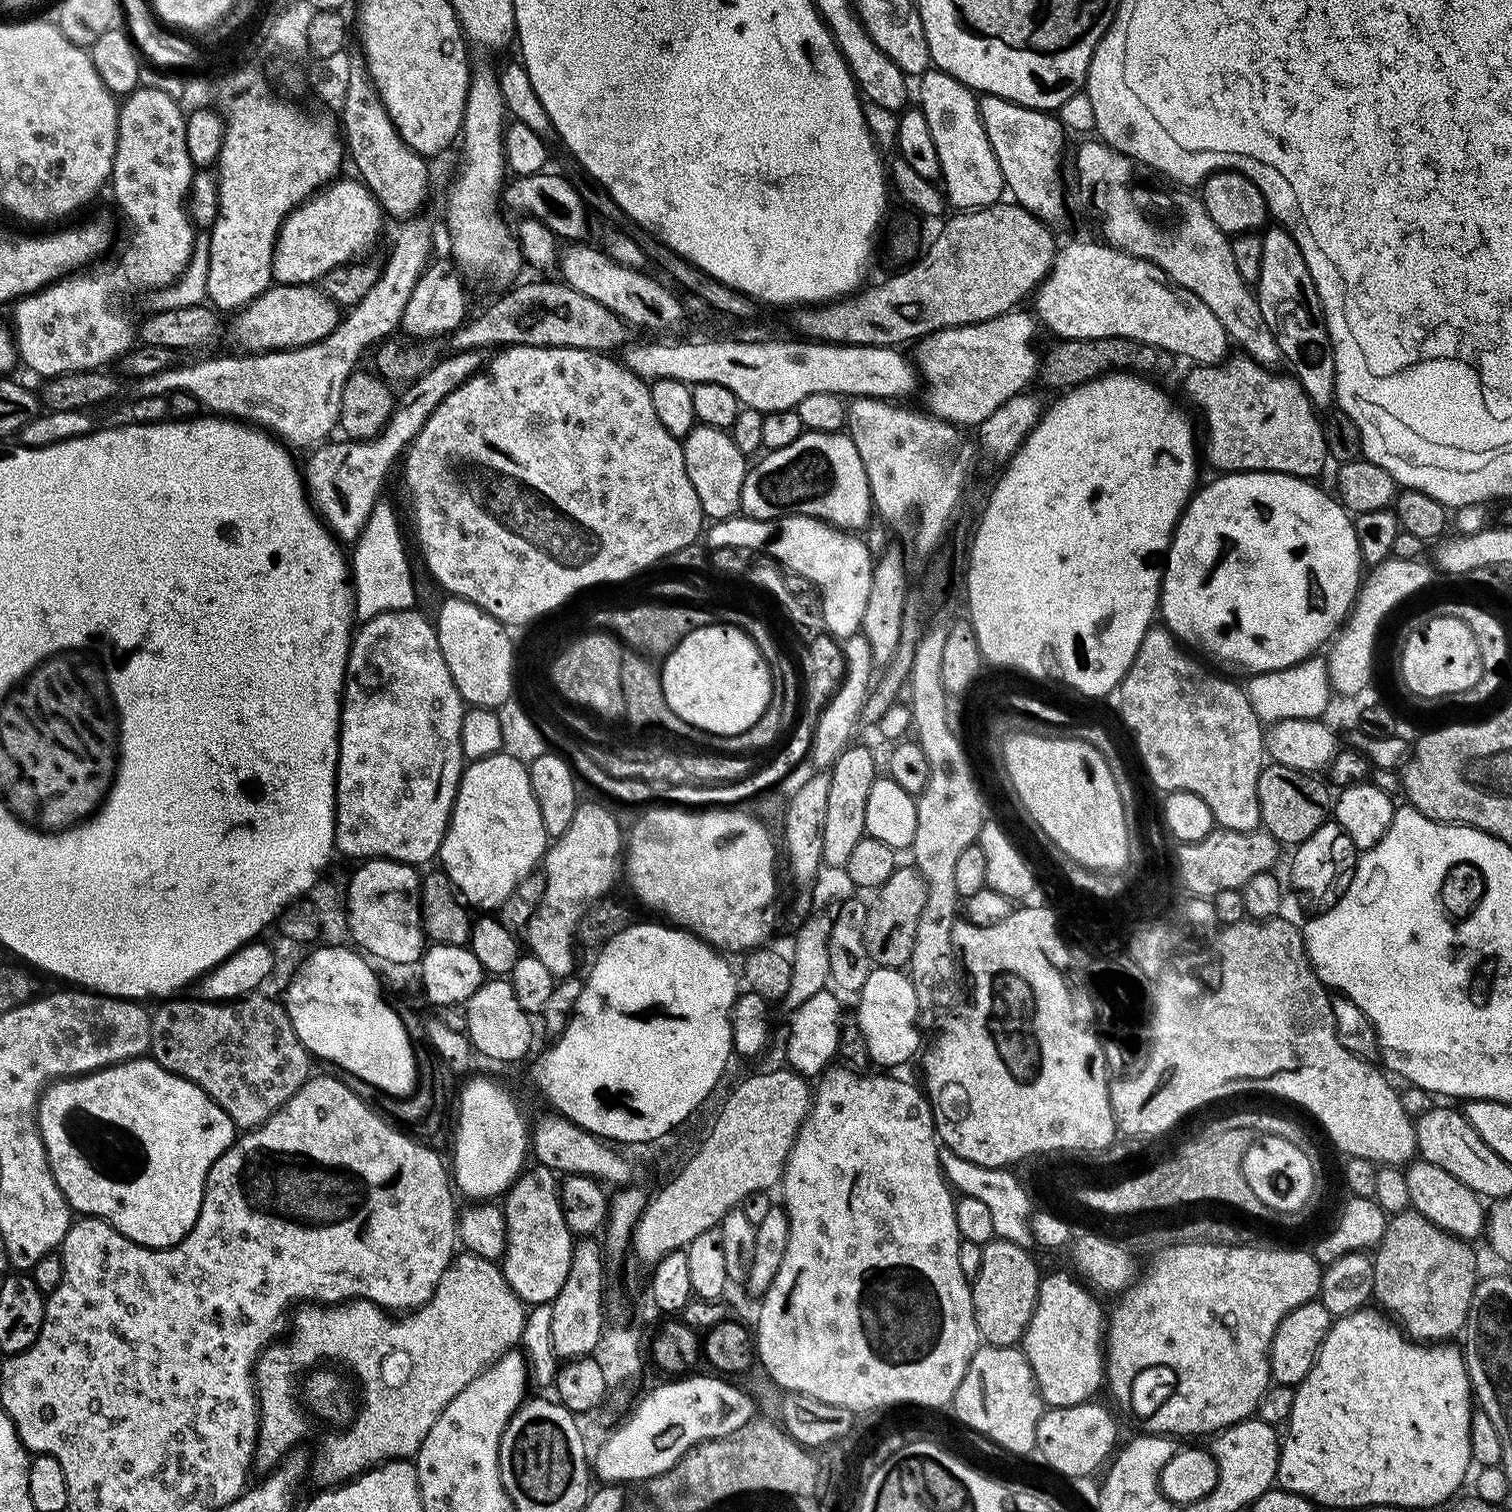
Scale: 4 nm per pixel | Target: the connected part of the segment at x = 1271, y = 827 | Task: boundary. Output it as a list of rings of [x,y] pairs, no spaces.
[[[1275,762],[1265,763],[1258,778],[1258,806],[1263,831],[1269,832],[1281,845],[1295,846],[1306,842],[1314,830],[1329,823],[1334,808],[1334,796],[1329,785],[1315,775],[1299,772]]]

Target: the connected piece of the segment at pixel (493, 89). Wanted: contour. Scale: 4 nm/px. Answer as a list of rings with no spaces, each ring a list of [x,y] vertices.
[[[480,72],[477,76],[475,73],[468,86],[464,121],[460,127],[460,136],[465,139],[464,149],[460,152],[460,173],[453,178],[452,189],[448,192],[448,236],[452,239],[450,256],[465,277],[492,280],[508,286],[517,279],[515,276],[522,269],[522,257],[520,244],[510,231],[510,224],[508,228],[498,212],[506,183],[506,176],[503,176],[506,172],[505,127],[506,109],[499,81],[494,79],[493,73],[492,76],[488,72]]]

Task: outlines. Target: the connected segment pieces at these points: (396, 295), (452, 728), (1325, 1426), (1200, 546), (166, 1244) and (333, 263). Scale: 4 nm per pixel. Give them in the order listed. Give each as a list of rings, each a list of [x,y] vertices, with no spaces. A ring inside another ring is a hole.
[[[415,216],[399,225],[401,228],[396,232],[396,241],[388,252],[388,262],[383,264],[378,282],[374,282],[362,302],[347,309],[340,325],[326,339],[301,348],[216,356],[185,368],[167,368],[165,372],[139,377],[133,383],[136,384],[133,394],[140,400],[148,400],[151,396],[167,397],[180,389],[193,395],[209,413],[265,429],[293,449],[312,450],[325,443],[331,437],[328,435],[337,431],[342,390],[346,390],[350,374],[357,371],[356,363],[371,344],[379,345],[395,333],[392,332],[395,328],[401,327],[400,319],[410,294],[431,261],[434,230],[431,222],[422,217]]]
[[[416,611],[380,613],[377,617],[363,621],[348,650],[344,694],[340,697],[340,749],[336,763],[336,848],[344,851],[348,856],[383,858],[421,866],[420,864],[428,864],[439,857],[440,847],[452,817],[456,792],[460,788],[460,778],[464,775],[466,761],[460,739],[462,738],[466,702],[461,698],[458,686],[454,686],[450,666],[446,666],[446,658],[438,642],[435,623],[429,617],[427,620],[422,613]]]
[[[1365,1306],[1359,1312],[1333,1319],[1332,1329],[1320,1347],[1310,1374],[1301,1384],[1295,1385],[1293,1409],[1286,1421],[1286,1429],[1280,1446],[1280,1465],[1276,1471],[1276,1484],[1288,1492],[1307,1496],[1313,1505],[1324,1508],[1368,1508],[1375,1509],[1378,1504],[1396,1508],[1432,1508],[1453,1499],[1461,1491],[1468,1467],[1473,1467],[1471,1456],[1471,1418],[1474,1411],[1472,1382],[1468,1379],[1468,1367],[1464,1365],[1464,1354],[1459,1347],[1451,1348],[1448,1342],[1417,1342],[1409,1338],[1383,1311],[1371,1312]]]
[[[1230,472],[1215,478],[1217,480],[1210,481],[1205,488],[1203,485],[1193,495],[1180,513],[1180,521],[1172,530],[1172,543],[1168,546],[1166,559],[1162,564],[1159,619],[1181,645],[1189,649],[1197,648],[1210,659],[1221,660],[1232,668],[1241,668],[1247,674],[1277,672],[1294,666],[1299,660],[1306,660],[1320,650],[1324,643],[1323,648],[1329,643],[1330,637],[1344,624],[1356,602],[1356,594],[1362,583],[1362,561],[1353,517],[1335,495],[1327,496],[1316,482],[1308,478],[1281,472]]]
[[[151,1058],[126,1060],[122,1064],[112,1064],[108,1068],[101,1068],[98,1072],[65,1078],[49,1084],[44,1093],[40,1095],[34,1119],[36,1125],[40,1127],[40,1137],[48,1155],[50,1170],[54,1174],[54,1182],[58,1182],[58,1190],[62,1190],[73,1213],[80,1216],[96,1216],[99,1220],[104,1220],[110,1226],[114,1226],[114,1230],[118,1230],[135,1244],[141,1244],[147,1248],[173,1248],[191,1230],[200,1213],[204,1197],[204,1183],[210,1166],[238,1136],[236,1125],[228,1117],[226,1110],[222,1110],[222,1106],[215,1104],[194,1082],[176,1076]]]
[[[337,178],[327,188],[316,193],[311,200],[305,200],[293,210],[284,221],[283,228],[276,235],[274,257],[274,280],[276,284],[312,284],[319,281],[330,270],[351,264],[357,258],[364,258],[368,251],[380,240],[386,215],[375,194],[359,179]]]

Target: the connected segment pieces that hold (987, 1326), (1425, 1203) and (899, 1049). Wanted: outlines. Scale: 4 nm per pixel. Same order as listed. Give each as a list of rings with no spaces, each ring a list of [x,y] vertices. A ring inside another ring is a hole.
[[[993,1238],[984,1244],[981,1250],[981,1268],[970,1280],[972,1286],[972,1305],[974,1306],[974,1322],[978,1322],[978,1334],[985,1345],[993,1348],[1011,1348],[1019,1345],[1024,1339],[1024,1331],[1032,1317],[1036,1305],[1036,1295],[1040,1285],[1041,1269],[1036,1269],[1032,1261],[1033,1253],[1014,1242],[1006,1242]]]
[[[1419,1158],[1413,1159],[1403,1169],[1403,1173],[1406,1186],[1410,1189],[1411,1207],[1430,1222],[1437,1224],[1442,1231],[1469,1242],[1475,1241],[1475,1236],[1485,1231],[1486,1208],[1481,1197],[1469,1190],[1462,1182],[1458,1182],[1454,1174],[1446,1174],[1442,1166],[1434,1166],[1434,1162],[1426,1162]]]
[[[873,967],[871,976],[866,978],[862,990],[858,993],[858,1000],[860,1005],[854,1012],[854,1019],[860,1024],[868,1059],[873,1065],[881,1064],[884,1067],[881,1069],[892,1070],[895,1069],[892,1068],[895,1064],[904,1064],[916,1051],[921,1051],[916,1015],[922,1012],[922,1006],[914,994],[912,978],[907,971]]]

